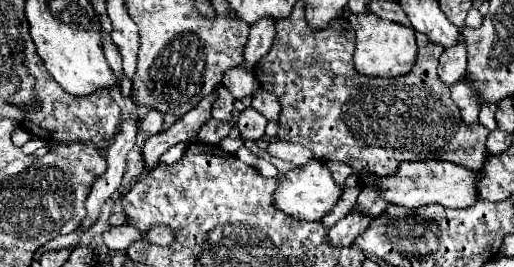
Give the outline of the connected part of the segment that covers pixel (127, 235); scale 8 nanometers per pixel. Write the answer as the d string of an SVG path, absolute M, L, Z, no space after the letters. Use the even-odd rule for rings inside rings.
M128 223L120 225L120 227L110 227L102 235L102 239L110 251L126 251L140 237L142 237L142 233L136 231L136 227L128 225Z

